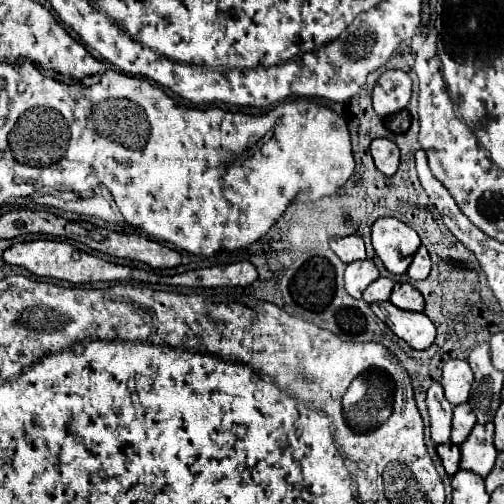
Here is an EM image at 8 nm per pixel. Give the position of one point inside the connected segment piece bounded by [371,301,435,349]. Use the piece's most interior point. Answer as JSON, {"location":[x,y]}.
{"location":[417,329]}

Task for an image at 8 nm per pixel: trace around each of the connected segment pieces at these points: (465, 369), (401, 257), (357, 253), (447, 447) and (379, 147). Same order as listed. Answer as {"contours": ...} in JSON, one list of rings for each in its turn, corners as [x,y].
{"contours":[[[[451,359],[443,367],[441,385],[443,385],[445,397],[451,405],[459,405],[459,403],[465,403],[469,399],[471,383],[473,383],[473,373],[471,373],[471,367],[467,361]]],[[[381,217],[373,223],[371,241],[387,271],[395,275],[407,271],[415,251],[421,245],[419,235],[409,225],[393,217]]],[[[359,235],[335,237],[335,239],[331,239],[331,249],[345,263],[353,263],[353,261],[365,259],[365,241]]],[[[451,441],[437,445],[437,453],[441,457],[441,463],[449,475],[455,475],[459,469],[459,447]]],[[[375,139],[371,143],[371,155],[373,155],[373,161],[375,161],[375,167],[391,177],[395,171],[397,171],[397,165],[399,165],[399,149],[393,141],[389,139]]]]}

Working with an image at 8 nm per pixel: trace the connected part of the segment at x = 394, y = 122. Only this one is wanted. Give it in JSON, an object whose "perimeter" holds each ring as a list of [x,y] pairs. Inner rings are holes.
{"perimeter":[[[403,109],[401,113],[395,113],[395,115],[385,117],[383,123],[393,133],[405,133],[407,127],[411,127],[411,113],[407,109]]]}

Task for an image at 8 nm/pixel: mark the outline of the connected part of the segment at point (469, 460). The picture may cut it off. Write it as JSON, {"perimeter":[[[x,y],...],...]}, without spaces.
{"perimeter":[[[477,423],[469,437],[461,443],[461,469],[481,477],[493,469],[497,449],[493,445],[493,423]]]}

